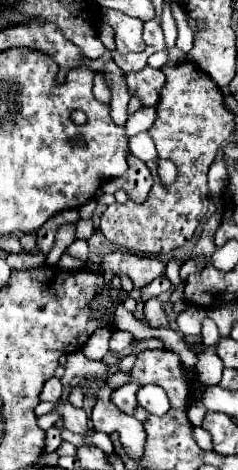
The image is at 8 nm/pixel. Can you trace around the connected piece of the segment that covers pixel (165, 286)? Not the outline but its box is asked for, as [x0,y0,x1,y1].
[141,275,171,299]

